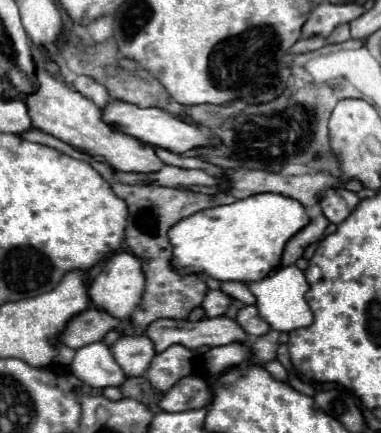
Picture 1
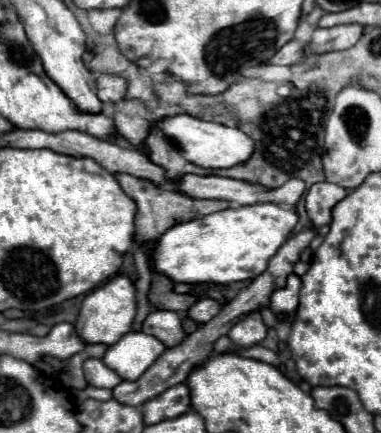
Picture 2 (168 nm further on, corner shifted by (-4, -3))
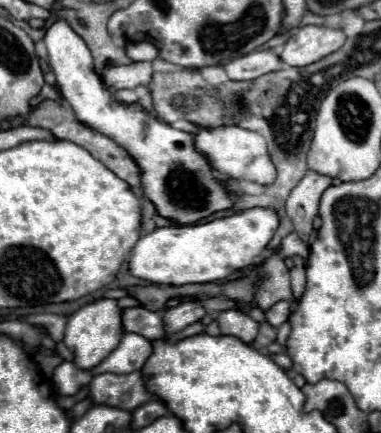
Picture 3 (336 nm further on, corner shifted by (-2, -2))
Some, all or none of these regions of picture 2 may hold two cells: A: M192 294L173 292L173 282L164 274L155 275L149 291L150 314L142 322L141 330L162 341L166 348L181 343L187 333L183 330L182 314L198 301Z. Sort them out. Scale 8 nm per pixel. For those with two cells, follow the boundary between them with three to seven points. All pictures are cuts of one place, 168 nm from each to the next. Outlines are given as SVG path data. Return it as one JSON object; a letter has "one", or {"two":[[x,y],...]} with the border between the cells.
{"A":{"two":[[154,309],[165,308],[182,313]]}}

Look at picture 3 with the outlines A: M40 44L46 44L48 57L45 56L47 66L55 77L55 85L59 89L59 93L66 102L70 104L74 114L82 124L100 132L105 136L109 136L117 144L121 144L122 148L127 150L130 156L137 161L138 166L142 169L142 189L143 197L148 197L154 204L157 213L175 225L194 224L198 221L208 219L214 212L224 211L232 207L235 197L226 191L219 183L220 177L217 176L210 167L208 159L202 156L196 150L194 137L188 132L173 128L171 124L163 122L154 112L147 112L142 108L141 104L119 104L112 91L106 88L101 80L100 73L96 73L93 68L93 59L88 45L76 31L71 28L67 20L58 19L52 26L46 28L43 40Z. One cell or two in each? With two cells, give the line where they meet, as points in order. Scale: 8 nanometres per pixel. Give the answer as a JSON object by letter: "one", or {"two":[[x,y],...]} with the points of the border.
{"A":"one"}

